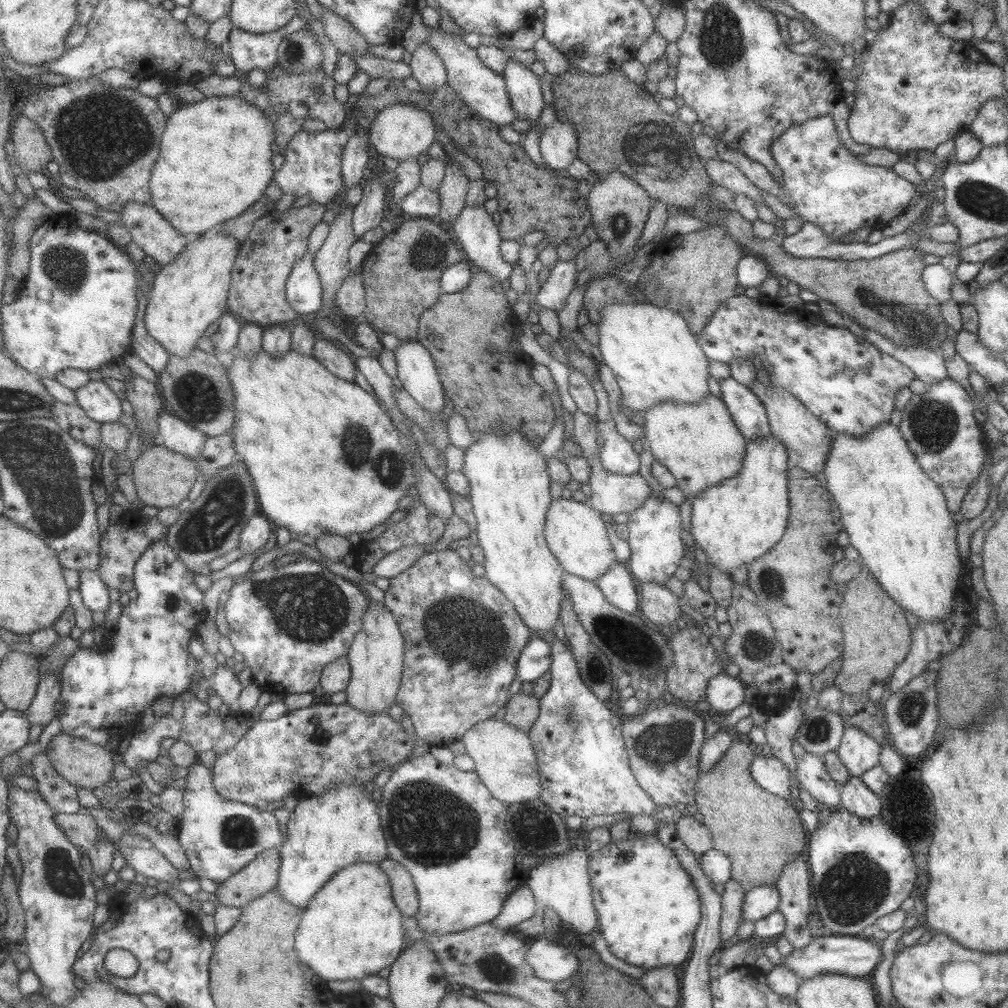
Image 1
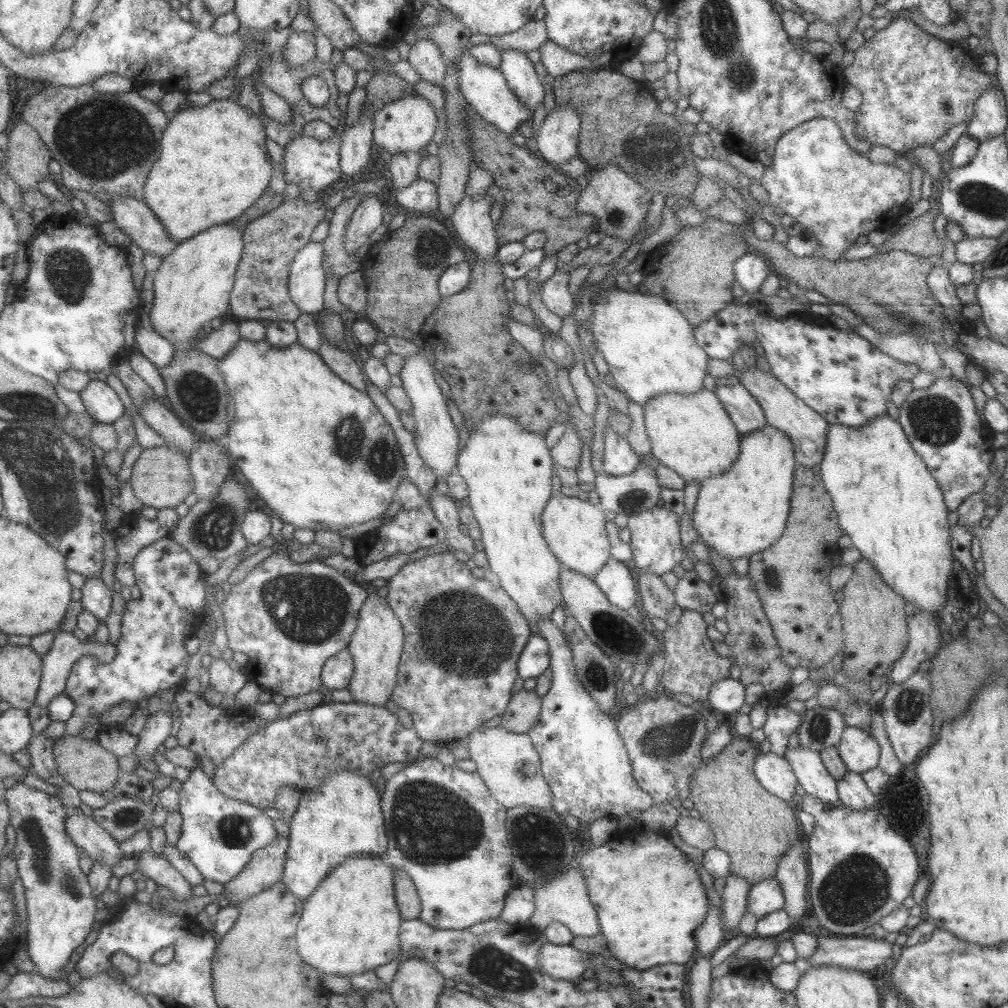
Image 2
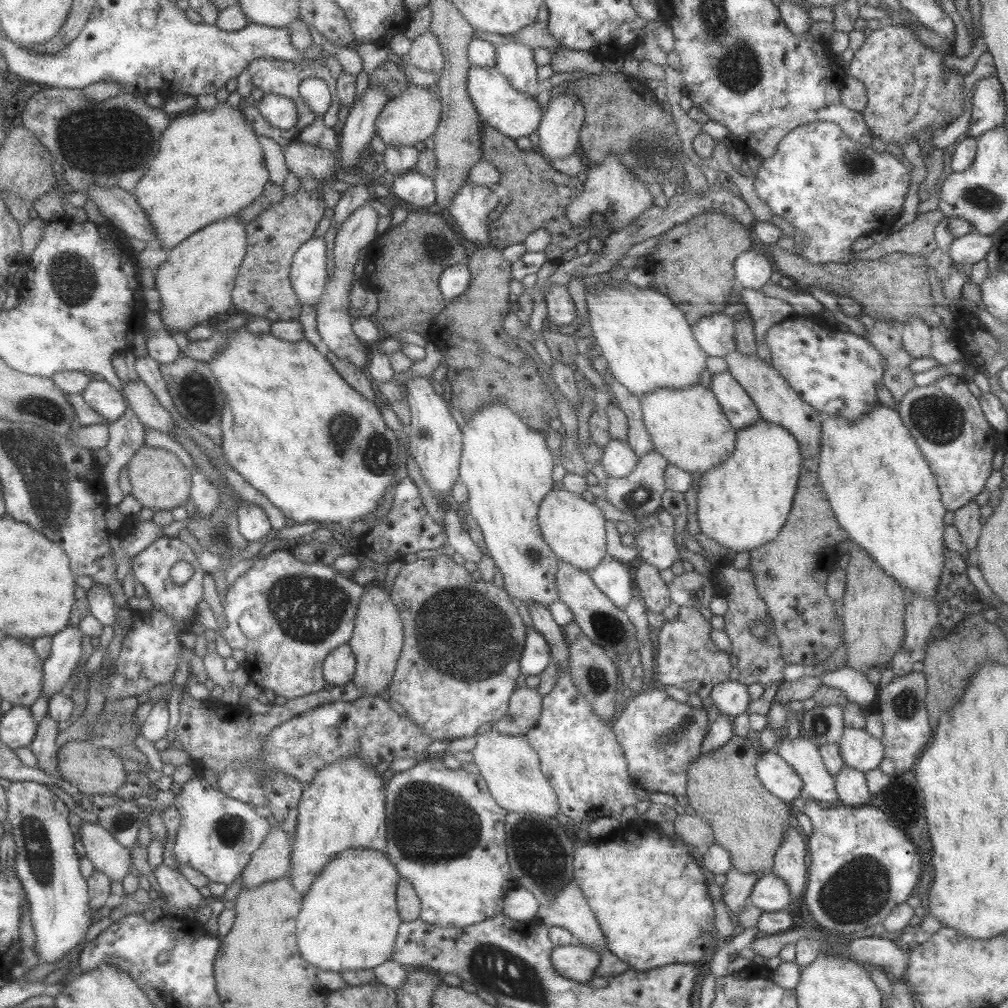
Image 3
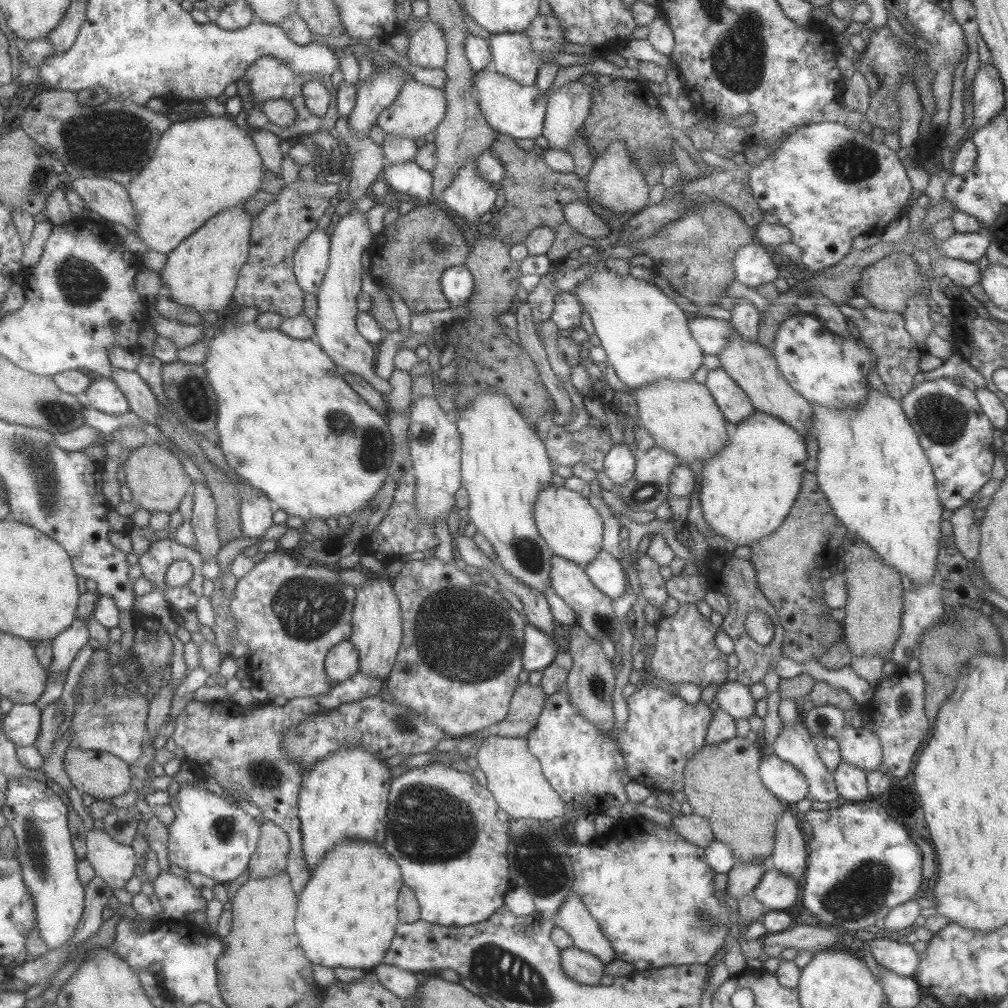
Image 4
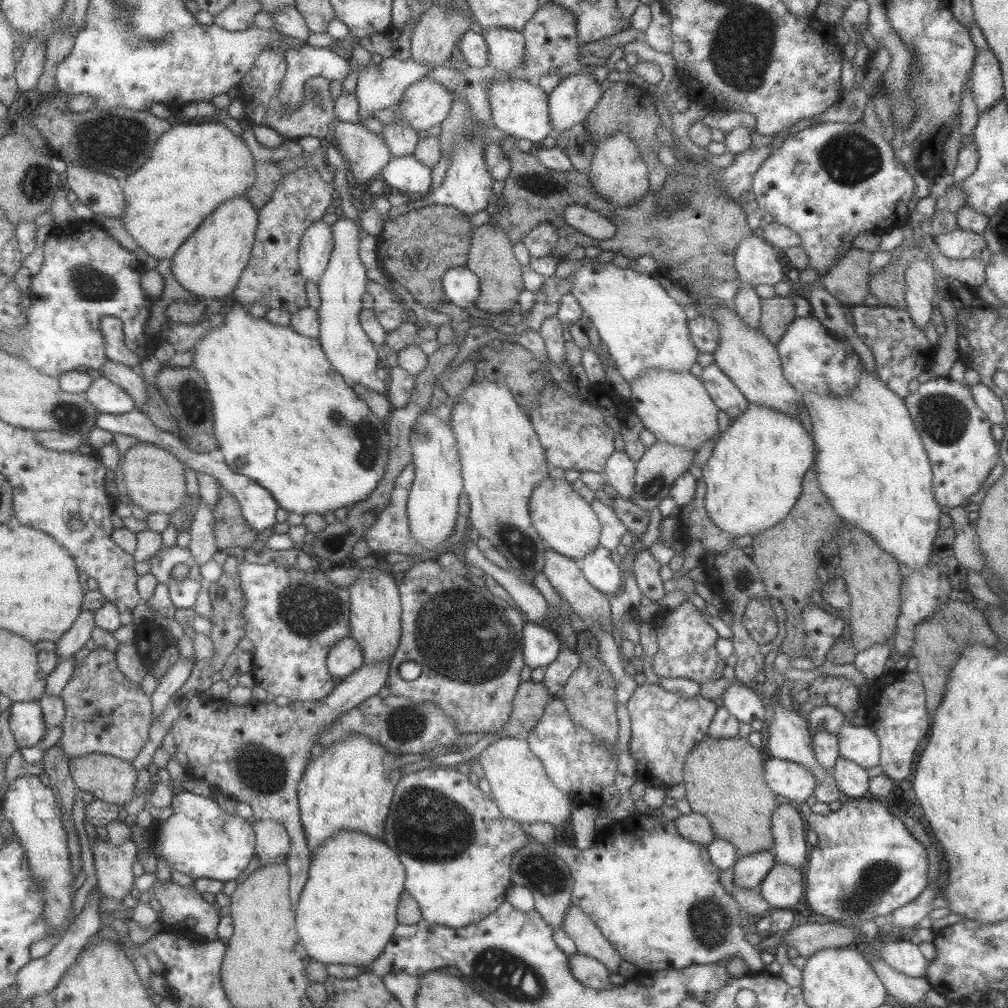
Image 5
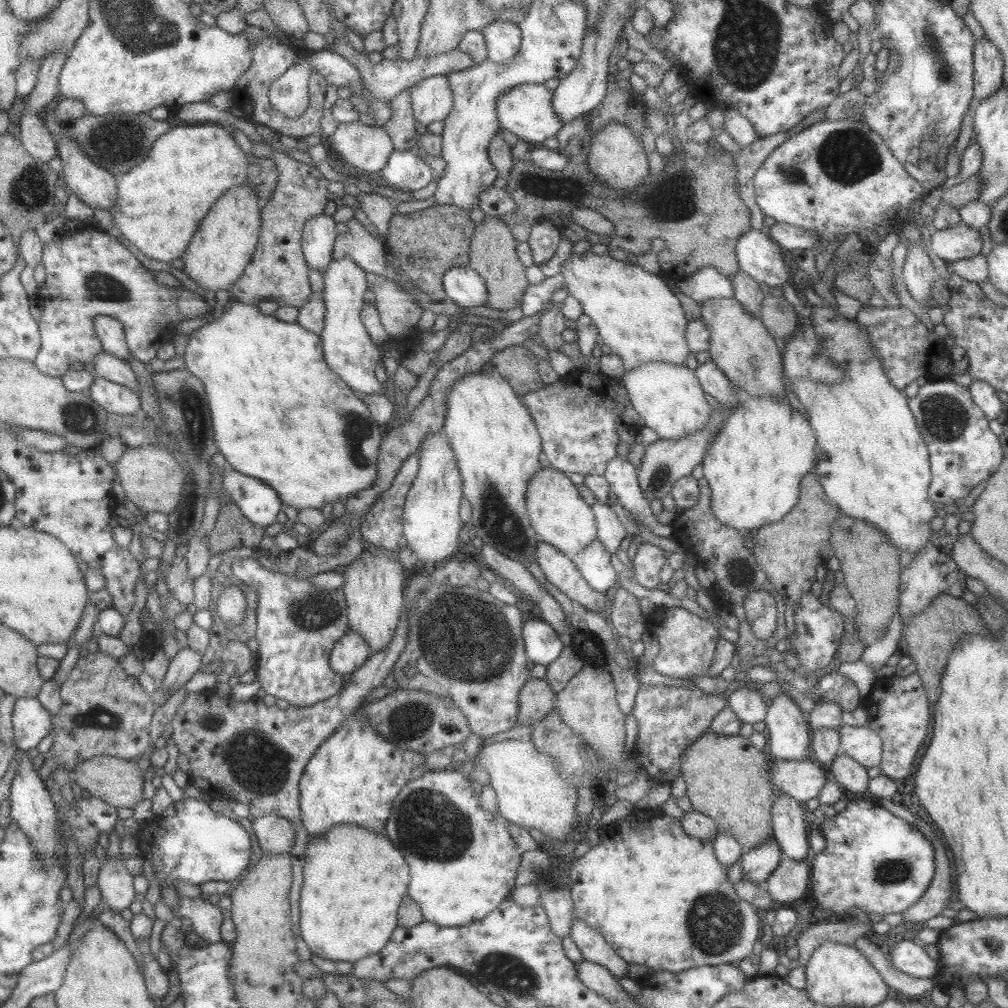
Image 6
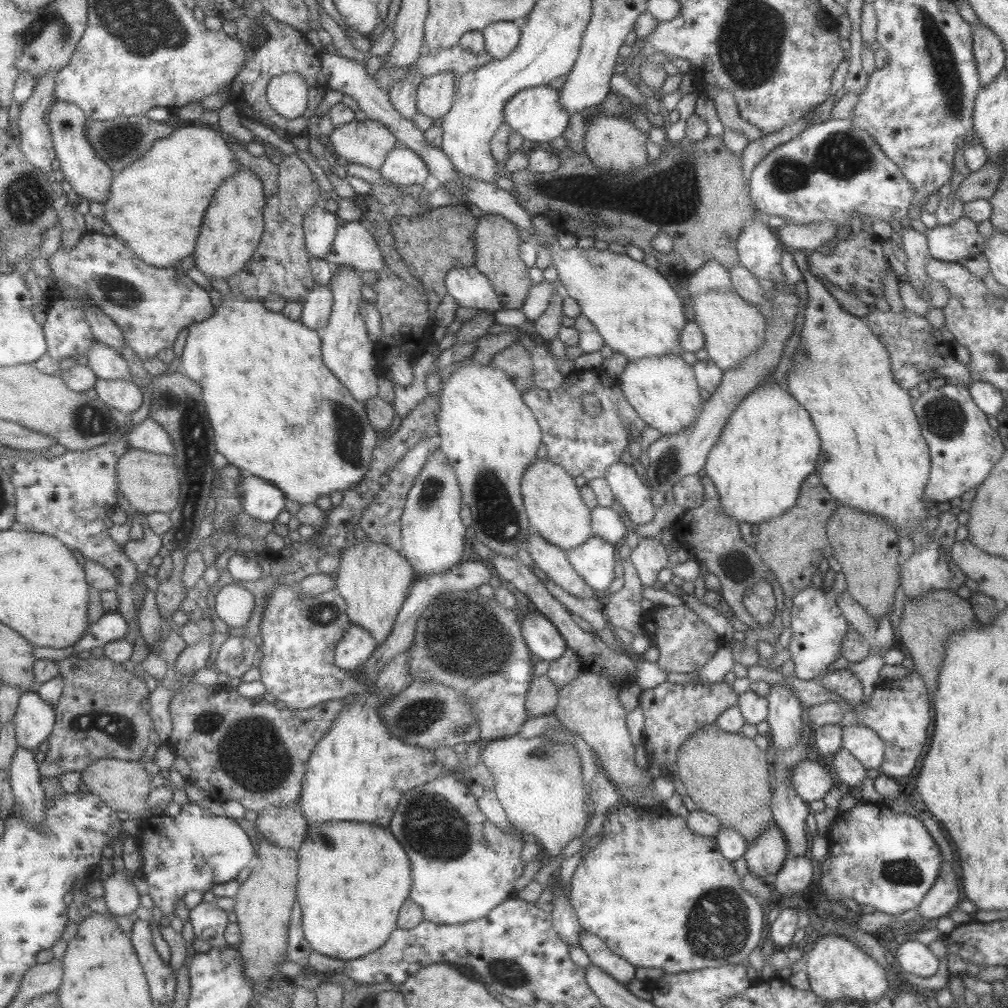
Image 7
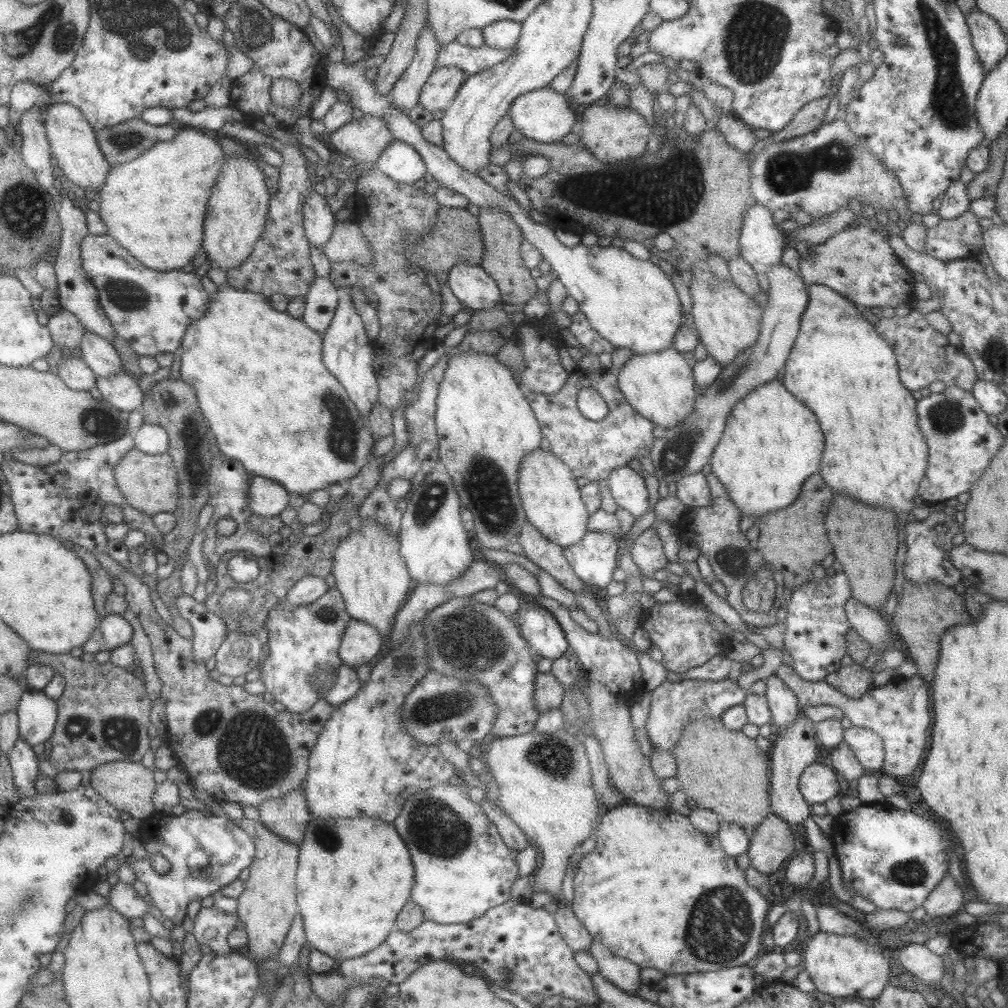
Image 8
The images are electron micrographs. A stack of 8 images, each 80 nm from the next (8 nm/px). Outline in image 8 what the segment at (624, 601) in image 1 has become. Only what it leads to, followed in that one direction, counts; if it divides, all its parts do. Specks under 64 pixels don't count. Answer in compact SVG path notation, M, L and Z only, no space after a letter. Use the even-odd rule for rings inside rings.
M587 531L579 542L562 547L563 556L585 585L605 588L616 567L621 539L606 532Z

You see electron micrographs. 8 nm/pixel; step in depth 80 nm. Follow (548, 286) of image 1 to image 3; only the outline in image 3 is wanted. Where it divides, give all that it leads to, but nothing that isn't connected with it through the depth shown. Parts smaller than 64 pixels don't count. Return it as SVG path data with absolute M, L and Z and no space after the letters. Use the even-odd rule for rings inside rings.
M551 285L544 294L547 310L547 320L556 326L567 326L575 318L575 306L566 288L561 285Z

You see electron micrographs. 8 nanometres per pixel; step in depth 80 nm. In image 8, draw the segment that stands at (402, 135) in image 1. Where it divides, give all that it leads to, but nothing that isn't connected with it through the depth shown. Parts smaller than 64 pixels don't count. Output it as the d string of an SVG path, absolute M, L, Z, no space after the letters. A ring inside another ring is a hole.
M454 66L435 68L421 87L418 103L431 113L444 111L465 77L466 74Z

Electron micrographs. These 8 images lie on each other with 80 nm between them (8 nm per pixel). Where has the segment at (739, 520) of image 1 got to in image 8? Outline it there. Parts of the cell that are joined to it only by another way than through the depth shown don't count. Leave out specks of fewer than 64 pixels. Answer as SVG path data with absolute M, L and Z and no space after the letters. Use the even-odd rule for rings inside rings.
M776 379L753 389L739 403L735 403L726 418L723 432L708 461L711 474L725 489L729 500L740 516L754 516L775 512L789 506L799 494L801 484L819 471L824 449L824 436L815 415Z

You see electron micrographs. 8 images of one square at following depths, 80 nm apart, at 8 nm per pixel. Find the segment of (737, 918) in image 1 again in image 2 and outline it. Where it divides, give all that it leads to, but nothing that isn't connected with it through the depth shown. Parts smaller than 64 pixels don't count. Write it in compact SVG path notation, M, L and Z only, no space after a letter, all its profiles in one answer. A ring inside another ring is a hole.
M729 874L725 880L725 886L720 894L720 909L723 914L723 926L726 935L731 935L746 911L748 891L751 885L747 881Z

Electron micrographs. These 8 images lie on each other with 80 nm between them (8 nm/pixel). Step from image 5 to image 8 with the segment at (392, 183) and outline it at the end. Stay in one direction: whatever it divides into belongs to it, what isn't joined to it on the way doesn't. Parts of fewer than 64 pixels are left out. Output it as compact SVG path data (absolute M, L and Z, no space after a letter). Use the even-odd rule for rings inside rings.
M399 140L391 141L381 151L374 168L401 184L413 184L426 171L425 163L415 149Z

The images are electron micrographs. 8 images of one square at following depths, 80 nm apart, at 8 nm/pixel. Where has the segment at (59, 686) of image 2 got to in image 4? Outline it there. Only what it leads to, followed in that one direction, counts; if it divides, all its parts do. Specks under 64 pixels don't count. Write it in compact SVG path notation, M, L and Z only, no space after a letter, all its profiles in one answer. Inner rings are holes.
M76 617L63 632L59 632L55 638L49 640L52 659L45 670L46 675L56 676L66 672L75 654L86 644L89 637L86 619Z

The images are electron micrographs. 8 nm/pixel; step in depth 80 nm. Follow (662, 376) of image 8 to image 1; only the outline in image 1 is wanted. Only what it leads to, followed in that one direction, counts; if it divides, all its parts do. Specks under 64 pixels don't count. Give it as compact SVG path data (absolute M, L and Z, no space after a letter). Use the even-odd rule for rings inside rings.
M709 394L697 405L661 402L643 413L641 426L653 459L675 479L674 486L691 499L722 480L735 477L743 467L746 440L723 402Z

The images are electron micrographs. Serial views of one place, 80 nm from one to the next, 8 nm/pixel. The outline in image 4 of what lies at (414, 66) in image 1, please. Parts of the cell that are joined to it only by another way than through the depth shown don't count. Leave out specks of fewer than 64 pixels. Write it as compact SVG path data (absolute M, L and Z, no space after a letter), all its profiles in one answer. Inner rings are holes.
M430 20L425 21L408 38L405 57L411 67L417 65L424 69L442 68L445 56L446 46L442 30Z

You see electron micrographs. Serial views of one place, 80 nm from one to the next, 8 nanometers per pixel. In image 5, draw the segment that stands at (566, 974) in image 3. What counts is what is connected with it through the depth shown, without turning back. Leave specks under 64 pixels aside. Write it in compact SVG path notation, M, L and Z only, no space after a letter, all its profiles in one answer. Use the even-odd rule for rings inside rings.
M579 953L571 954L568 958L569 970L577 982L597 990L614 987L608 979L611 972L595 958Z

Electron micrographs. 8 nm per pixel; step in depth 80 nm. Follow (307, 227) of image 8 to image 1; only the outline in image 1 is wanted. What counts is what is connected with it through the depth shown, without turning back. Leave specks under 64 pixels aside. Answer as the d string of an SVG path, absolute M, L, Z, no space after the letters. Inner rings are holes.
M306 253L287 277L284 289L288 305L298 316L311 317L321 306L321 285L313 268L313 253Z

